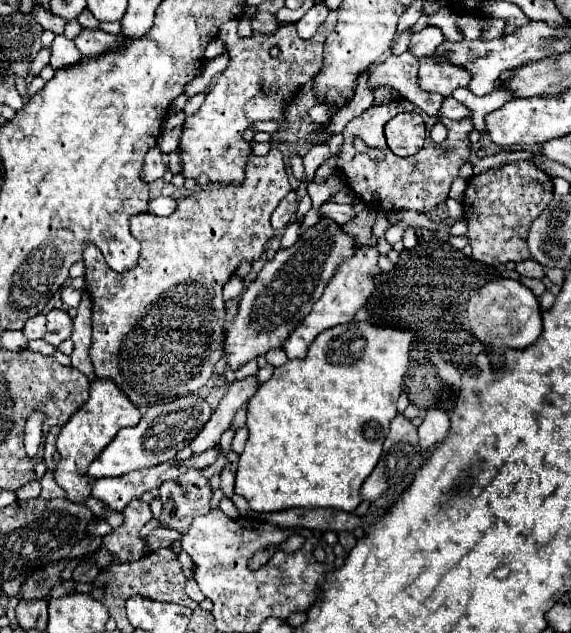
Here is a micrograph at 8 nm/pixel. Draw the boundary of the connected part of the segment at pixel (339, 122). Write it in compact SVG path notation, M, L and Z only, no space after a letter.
M363 72L363 74L359 76L359 80L357 80L355 96L349 100L349 104L345 104L345 106L333 116L333 120L331 120L331 130L333 130L335 134L343 132L345 124L347 124L351 118L359 116L363 110L367 110L367 108L373 104L373 94L375 94L375 90L369 86L369 72Z

